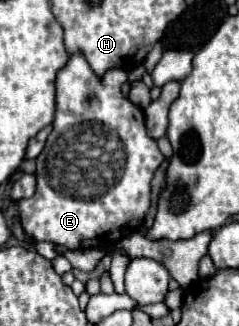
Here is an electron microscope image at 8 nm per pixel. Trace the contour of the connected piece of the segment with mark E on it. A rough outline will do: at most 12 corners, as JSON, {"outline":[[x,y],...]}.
{"outline":[[73,55],[19,201],[25,233],[109,249],[163,163],[145,115]]}

